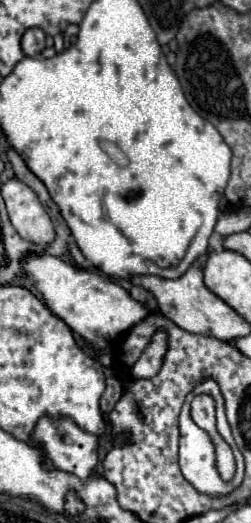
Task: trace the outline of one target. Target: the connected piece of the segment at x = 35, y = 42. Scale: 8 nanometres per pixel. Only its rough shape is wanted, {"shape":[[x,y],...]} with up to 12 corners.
{"shape":[[38,27],[22,37],[24,55],[36,57],[44,49],[44,35]]}

